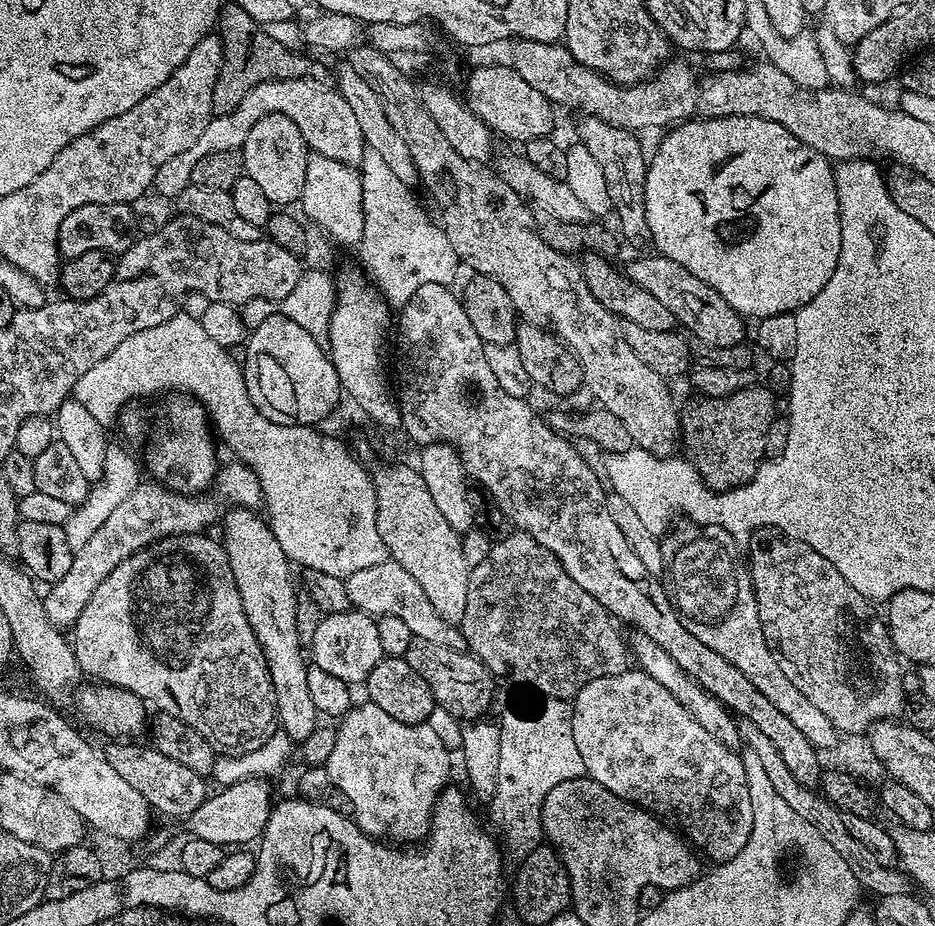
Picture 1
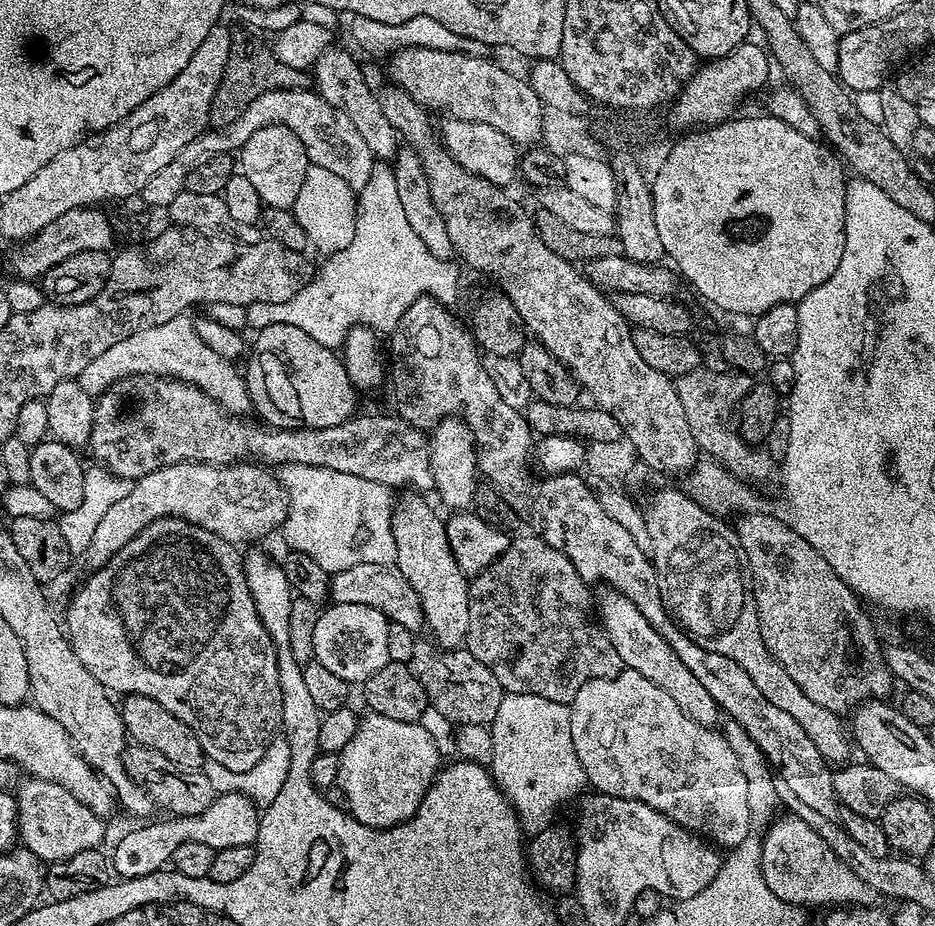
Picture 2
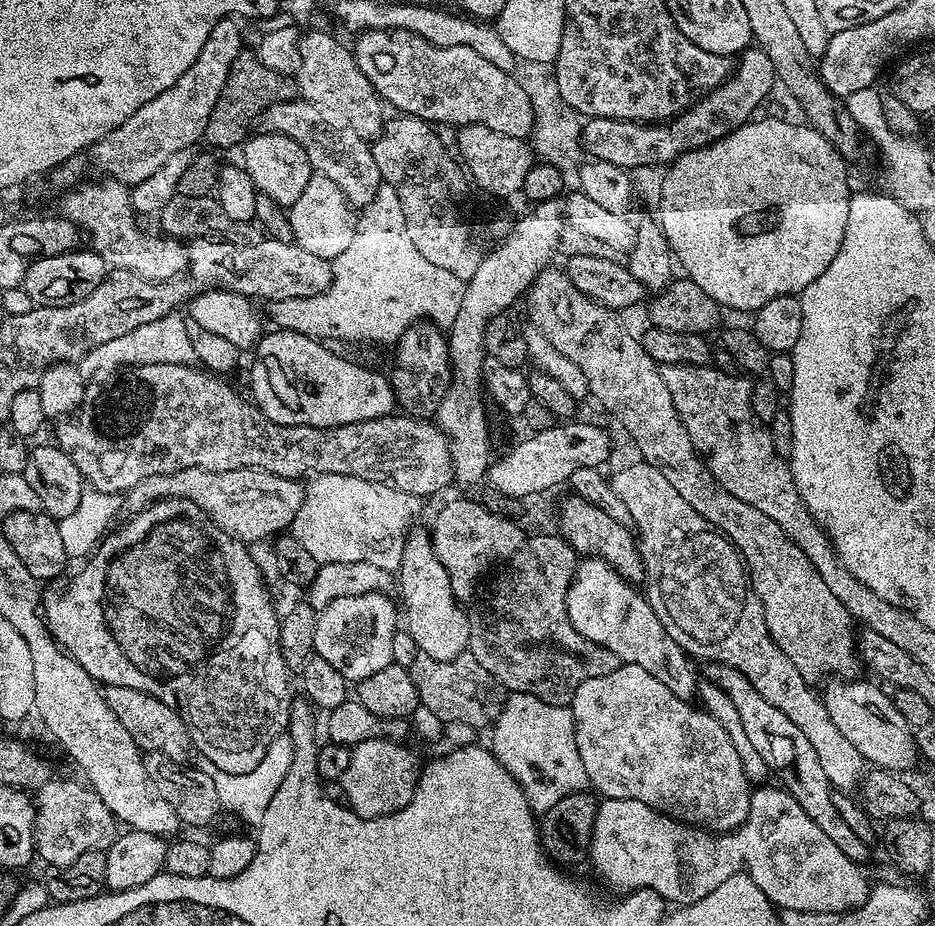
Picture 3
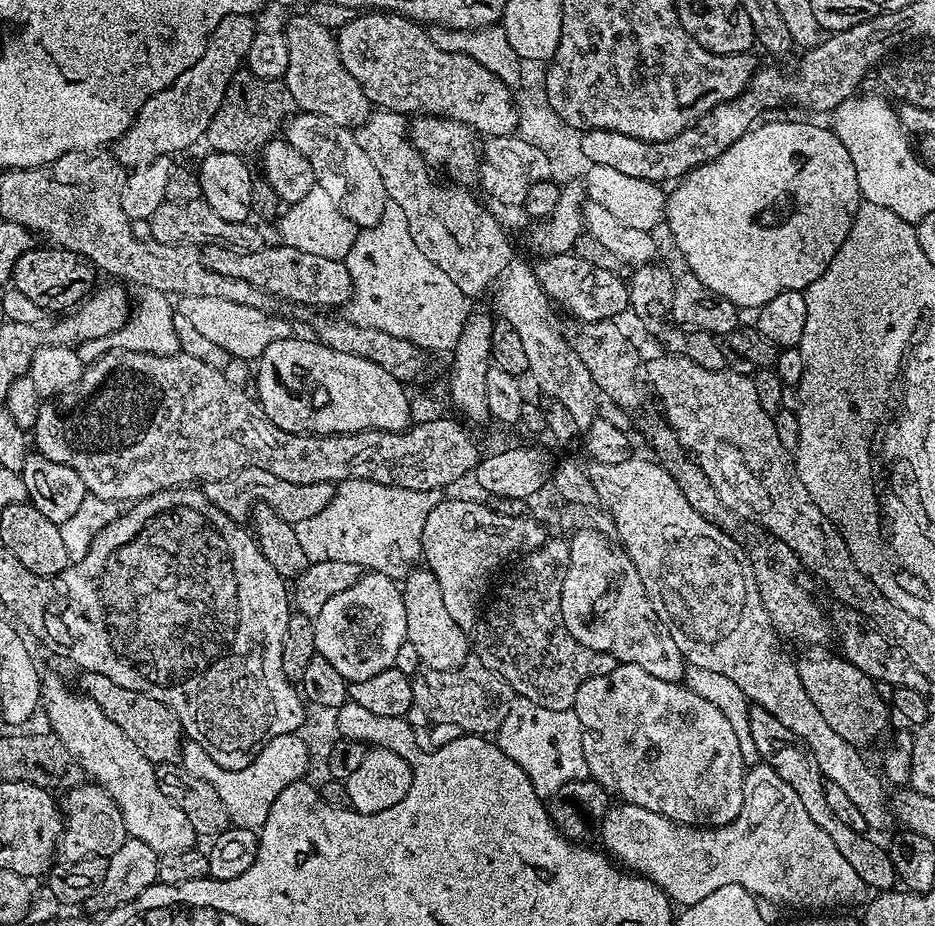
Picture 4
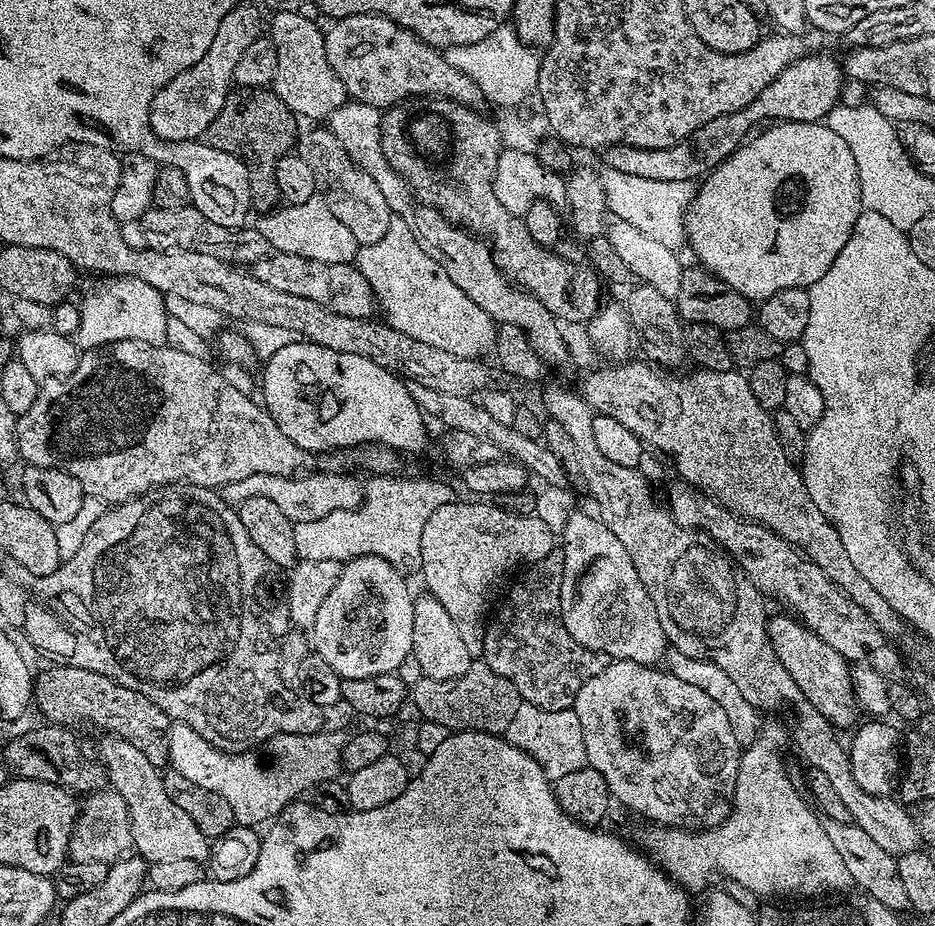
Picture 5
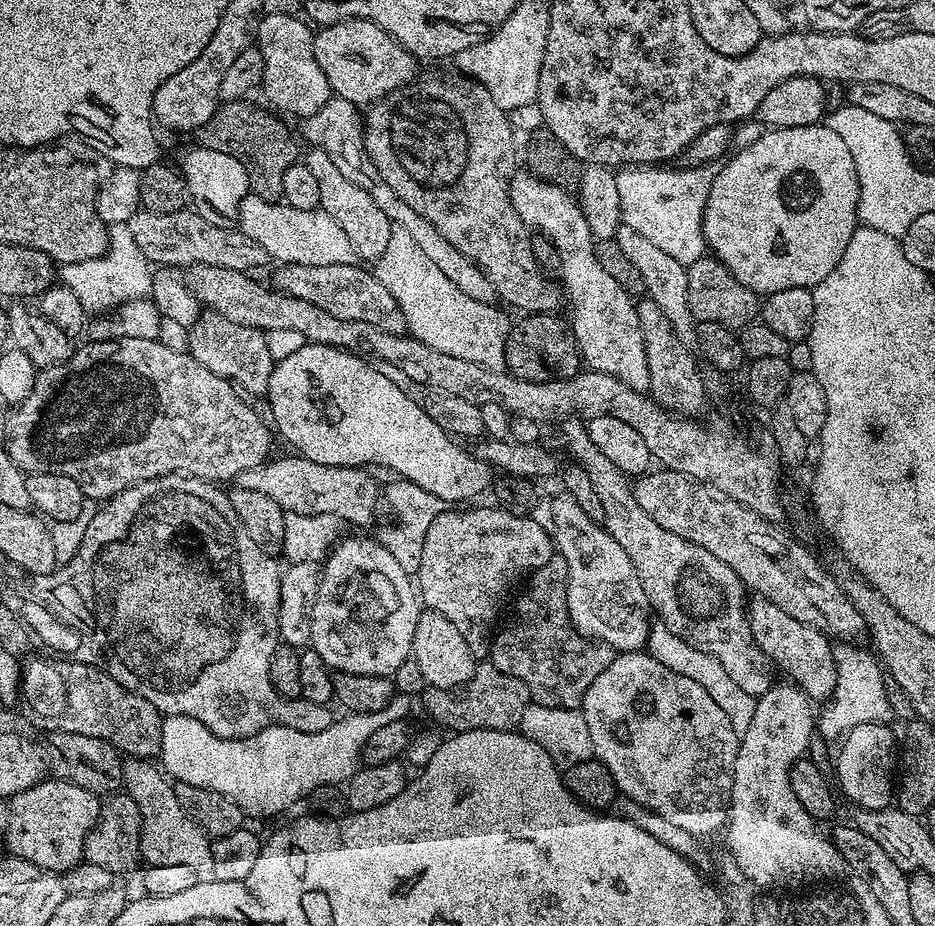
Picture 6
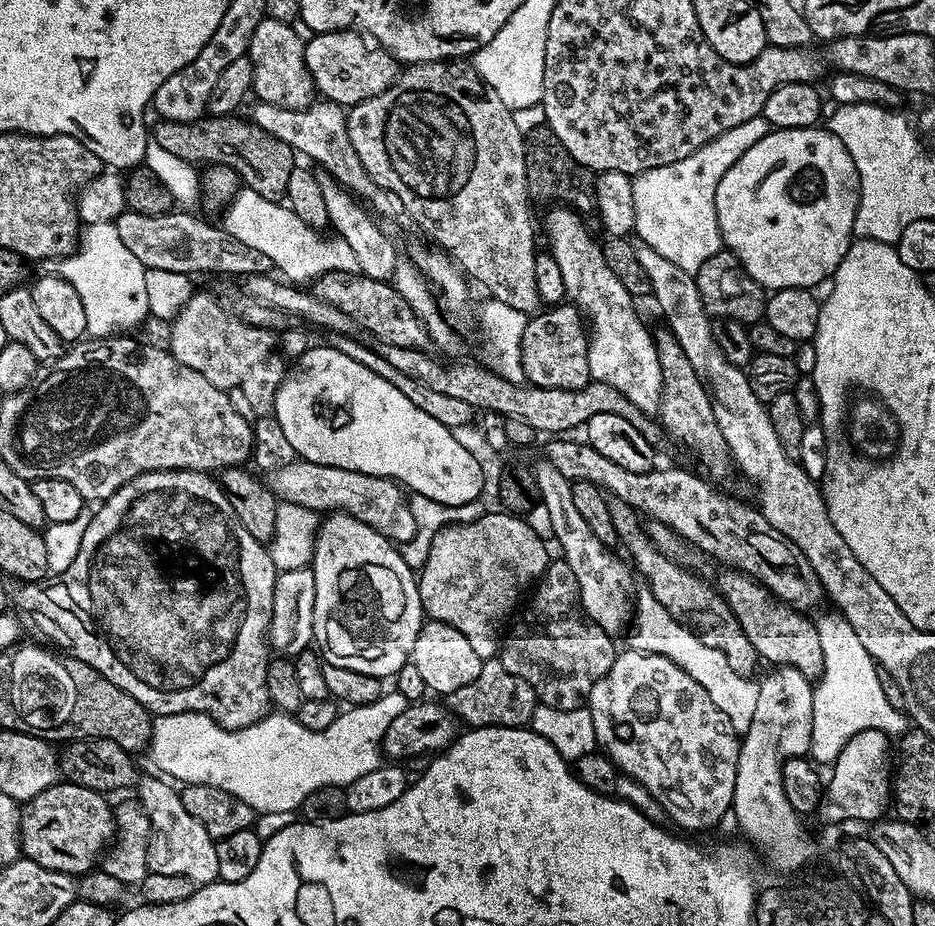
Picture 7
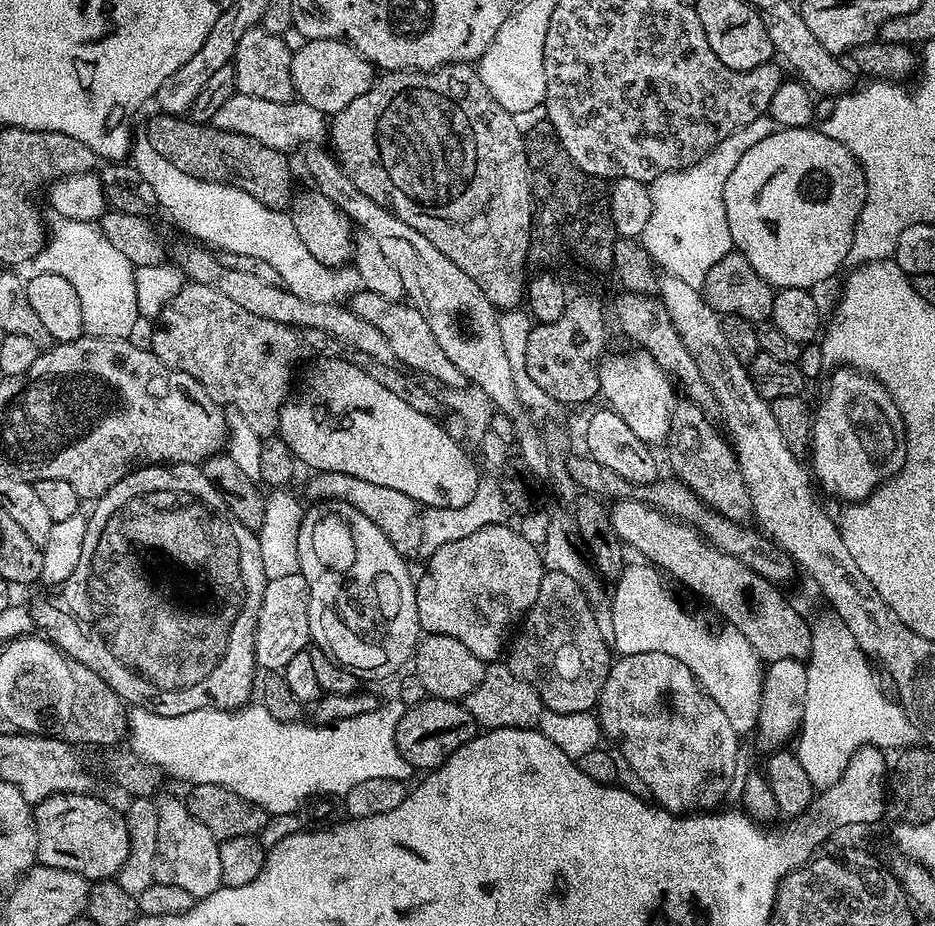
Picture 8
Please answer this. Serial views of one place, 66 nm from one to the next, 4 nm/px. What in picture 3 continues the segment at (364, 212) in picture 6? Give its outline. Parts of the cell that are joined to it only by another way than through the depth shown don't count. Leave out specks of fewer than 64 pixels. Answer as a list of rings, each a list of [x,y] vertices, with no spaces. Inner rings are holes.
[[[297,98],[272,104],[258,121],[259,127],[266,132],[281,132],[306,150],[306,158],[313,169],[321,176],[328,176],[338,190],[342,190],[353,209],[363,210],[374,198],[381,186],[380,171],[372,157],[369,141],[363,140],[334,110],[312,104],[309,100]]]

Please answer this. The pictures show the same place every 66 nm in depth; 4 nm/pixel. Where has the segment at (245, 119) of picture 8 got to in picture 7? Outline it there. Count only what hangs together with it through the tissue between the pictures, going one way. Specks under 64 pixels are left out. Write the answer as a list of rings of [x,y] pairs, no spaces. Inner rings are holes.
[[[323,98],[317,99],[307,108],[298,110],[286,110],[273,104],[259,102],[253,103],[253,105],[250,119],[253,124],[266,130],[266,134],[286,142],[286,146],[290,146],[292,151],[301,157],[309,156],[314,163],[320,164],[316,166],[332,175],[337,183],[354,193],[361,201],[371,205],[377,213],[385,212],[388,216],[401,215],[402,209],[399,202],[396,201],[396,197],[378,186],[364,173],[362,162],[358,162],[358,154],[354,154],[354,146],[350,146],[348,118],[341,105]]]

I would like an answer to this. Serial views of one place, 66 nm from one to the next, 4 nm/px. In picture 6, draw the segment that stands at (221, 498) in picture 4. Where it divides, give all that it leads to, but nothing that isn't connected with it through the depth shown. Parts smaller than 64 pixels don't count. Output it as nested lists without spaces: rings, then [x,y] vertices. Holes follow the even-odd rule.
[[[288,454],[281,460],[275,458],[256,468],[238,474],[235,487],[258,490],[278,502],[285,513],[293,512],[303,516],[326,516],[337,521],[349,520],[352,524],[368,524],[376,516],[376,507],[382,504],[382,488],[376,485],[367,467],[322,466],[310,462],[299,454]]]

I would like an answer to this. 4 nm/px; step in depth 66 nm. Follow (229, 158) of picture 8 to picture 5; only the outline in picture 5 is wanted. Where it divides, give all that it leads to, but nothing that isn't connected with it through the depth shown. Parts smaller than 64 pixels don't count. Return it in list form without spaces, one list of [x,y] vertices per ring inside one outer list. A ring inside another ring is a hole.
[[[237,87],[228,93],[222,110],[218,110],[214,122],[210,122],[204,131],[203,139],[208,140],[209,149],[234,154],[234,158],[248,167],[250,198],[252,208],[258,210],[257,213],[271,213],[281,203],[276,167],[281,158],[295,149],[298,139],[296,123],[296,113],[291,112],[286,102],[282,102],[282,98],[278,98],[275,92],[268,88]]]

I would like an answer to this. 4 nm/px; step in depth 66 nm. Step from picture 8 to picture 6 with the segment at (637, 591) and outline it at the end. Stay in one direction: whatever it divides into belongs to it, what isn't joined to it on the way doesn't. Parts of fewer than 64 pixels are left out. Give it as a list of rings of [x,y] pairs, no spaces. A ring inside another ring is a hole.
[[[659,622],[649,627],[646,651],[658,662],[662,662],[662,666],[670,666],[674,674],[686,674],[686,678],[694,678],[694,682],[698,682],[698,686],[702,686],[702,690],[706,690],[706,694],[710,694],[710,698],[714,698],[714,702],[722,706],[726,718],[730,718],[730,726],[734,726],[738,734],[743,734],[748,729],[750,718],[754,718],[757,697],[746,694],[746,690],[742,690],[742,686],[738,686],[738,682],[734,682],[734,678],[726,674],[718,658],[707,656],[705,652],[699,652],[694,646],[682,642],[678,634],[674,634],[667,626]]]

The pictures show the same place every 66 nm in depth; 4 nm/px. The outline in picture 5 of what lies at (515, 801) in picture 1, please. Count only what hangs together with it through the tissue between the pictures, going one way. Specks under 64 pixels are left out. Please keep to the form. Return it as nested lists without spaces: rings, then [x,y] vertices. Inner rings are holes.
[[[521,703],[518,714],[514,714],[506,733],[506,738],[516,748],[530,754],[542,766],[548,779],[555,782],[573,770],[586,767],[586,741],[582,739],[582,722],[572,708],[566,710],[542,710],[533,704]]]

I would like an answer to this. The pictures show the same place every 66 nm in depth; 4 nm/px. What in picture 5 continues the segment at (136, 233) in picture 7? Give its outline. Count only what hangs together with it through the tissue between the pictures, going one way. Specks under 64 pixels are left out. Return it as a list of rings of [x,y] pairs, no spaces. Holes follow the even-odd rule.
[[[153,206],[140,217],[138,223],[144,235],[144,244],[158,252],[201,252],[237,266],[251,266],[270,252],[266,238],[262,238],[262,234],[255,226],[233,229],[218,226],[218,222],[210,222],[206,214],[191,206],[182,208]]]

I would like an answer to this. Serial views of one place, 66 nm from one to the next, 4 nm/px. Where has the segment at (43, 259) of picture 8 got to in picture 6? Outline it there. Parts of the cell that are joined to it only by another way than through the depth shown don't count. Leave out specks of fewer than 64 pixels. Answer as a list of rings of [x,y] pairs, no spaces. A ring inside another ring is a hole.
[[[114,224],[108,228],[108,251],[103,256],[65,264],[58,272],[63,287],[78,294],[78,302],[82,302],[84,311],[89,314],[104,314],[131,300],[145,299],[151,293],[153,275],[150,262],[142,250],[138,250],[138,242],[134,242],[134,234],[130,234],[127,224]]]

